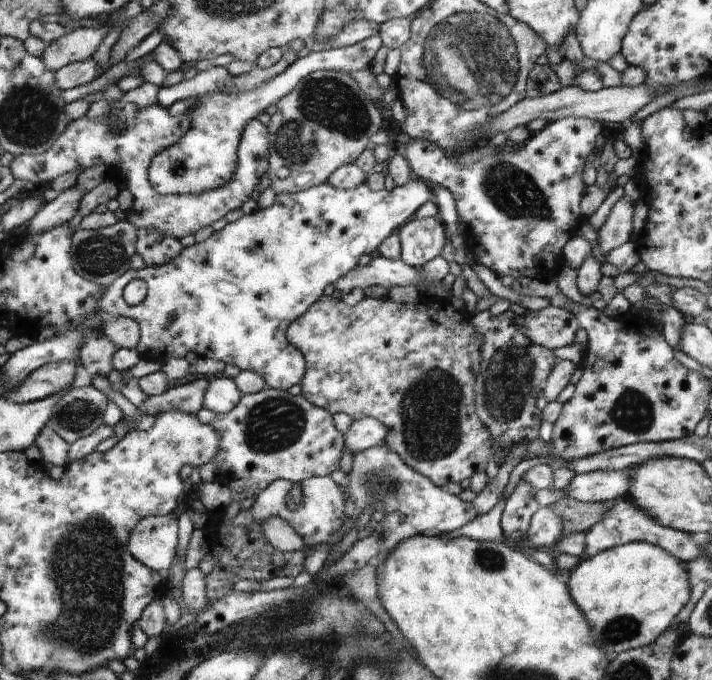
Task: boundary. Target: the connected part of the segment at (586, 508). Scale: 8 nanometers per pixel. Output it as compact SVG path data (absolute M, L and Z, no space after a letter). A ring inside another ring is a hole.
M567 497L554 504L552 508L563 521L563 536L560 539L592 529L611 510L614 502L584 503Z

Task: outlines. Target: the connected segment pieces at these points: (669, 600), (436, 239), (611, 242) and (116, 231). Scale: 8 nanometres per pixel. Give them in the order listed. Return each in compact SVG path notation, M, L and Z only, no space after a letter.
M643 541L601 551L595 556L583 557L570 576L568 588L578 607L590 618L590 624L596 634L596 643L604 648L610 658L628 651L650 645L661 637L666 628L670 629L676 614L686 606L690 598L688 574L684 562L664 548Z
M439 216L422 218L406 223L399 231L401 260L420 269L428 262L441 256L449 239L446 227Z
M621 198L612 206L608 220L599 230L598 248L605 257L610 251L631 241L634 204L628 198Z
M118 220L116 224L102 229L76 229L72 239L72 264L77 274L102 288L113 284L116 278L130 269L130 260L137 253L136 230L127 220Z

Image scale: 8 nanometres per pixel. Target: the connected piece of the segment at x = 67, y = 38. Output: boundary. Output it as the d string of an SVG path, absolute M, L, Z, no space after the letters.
M103 22L99 26L90 26L90 28L78 28L78 30L68 31L65 36L58 38L46 46L46 50L42 55L43 60L46 62L47 68L50 71L58 71L64 66L78 63L92 58L93 54L97 52L103 40L107 37L110 31L108 22Z

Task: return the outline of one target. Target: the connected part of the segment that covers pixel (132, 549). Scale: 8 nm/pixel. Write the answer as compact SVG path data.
M153 515L138 522L129 533L129 554L149 570L168 570L178 546L178 520L170 515Z

